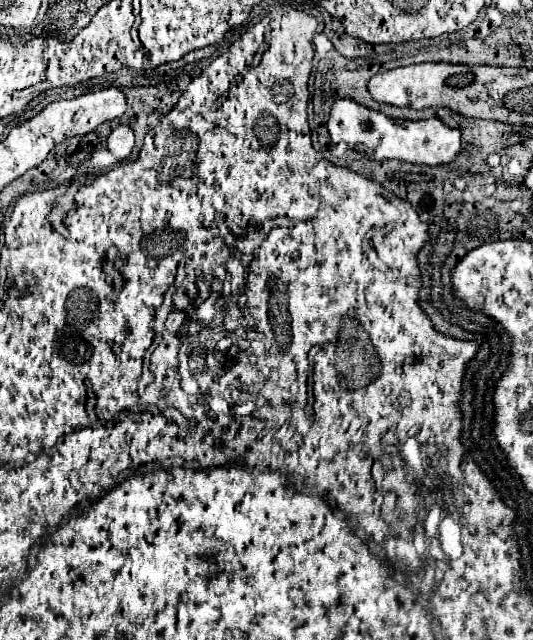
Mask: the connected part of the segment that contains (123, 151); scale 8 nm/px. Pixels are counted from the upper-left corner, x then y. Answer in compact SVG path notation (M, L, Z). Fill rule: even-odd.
M119 126L109 136L109 152L119 160L127 160L133 150L133 130L129 126Z

